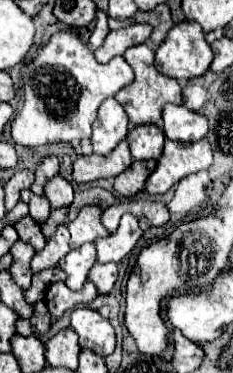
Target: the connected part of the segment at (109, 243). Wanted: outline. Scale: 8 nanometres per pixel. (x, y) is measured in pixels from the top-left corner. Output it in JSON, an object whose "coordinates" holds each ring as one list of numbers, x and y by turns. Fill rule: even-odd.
{"coordinates":[[123,214,119,228,113,234,93,242,97,248,97,262,121,262,137,244,141,234,139,220,133,214]]}

